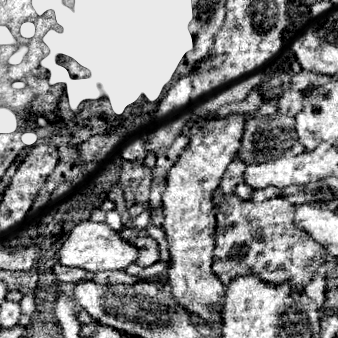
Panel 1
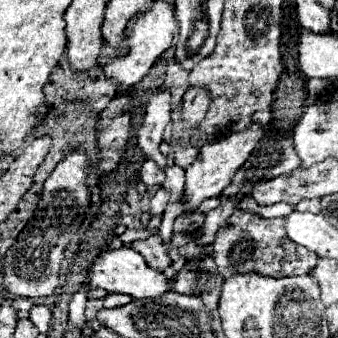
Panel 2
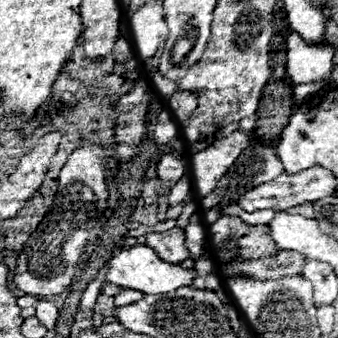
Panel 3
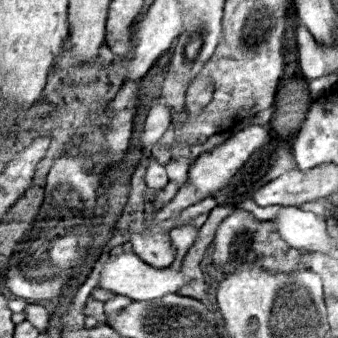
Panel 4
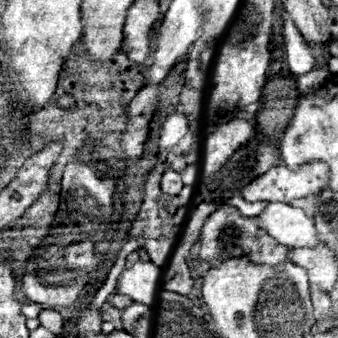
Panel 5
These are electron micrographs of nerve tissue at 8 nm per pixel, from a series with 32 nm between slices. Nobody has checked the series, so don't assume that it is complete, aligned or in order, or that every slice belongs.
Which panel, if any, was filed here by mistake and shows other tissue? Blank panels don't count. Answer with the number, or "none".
none

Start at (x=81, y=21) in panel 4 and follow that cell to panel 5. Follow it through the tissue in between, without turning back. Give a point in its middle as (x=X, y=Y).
(x=105, y=11)

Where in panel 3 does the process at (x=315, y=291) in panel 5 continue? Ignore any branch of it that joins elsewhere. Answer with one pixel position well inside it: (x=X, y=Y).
(x=325, y=314)

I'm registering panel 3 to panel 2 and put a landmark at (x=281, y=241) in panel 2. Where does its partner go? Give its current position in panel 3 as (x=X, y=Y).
(x=270, y=246)

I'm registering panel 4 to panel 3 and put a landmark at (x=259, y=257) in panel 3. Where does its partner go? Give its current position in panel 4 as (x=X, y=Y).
(x=271, y=252)

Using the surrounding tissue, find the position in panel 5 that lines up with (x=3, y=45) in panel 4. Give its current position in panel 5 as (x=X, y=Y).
(x=10, y=48)

